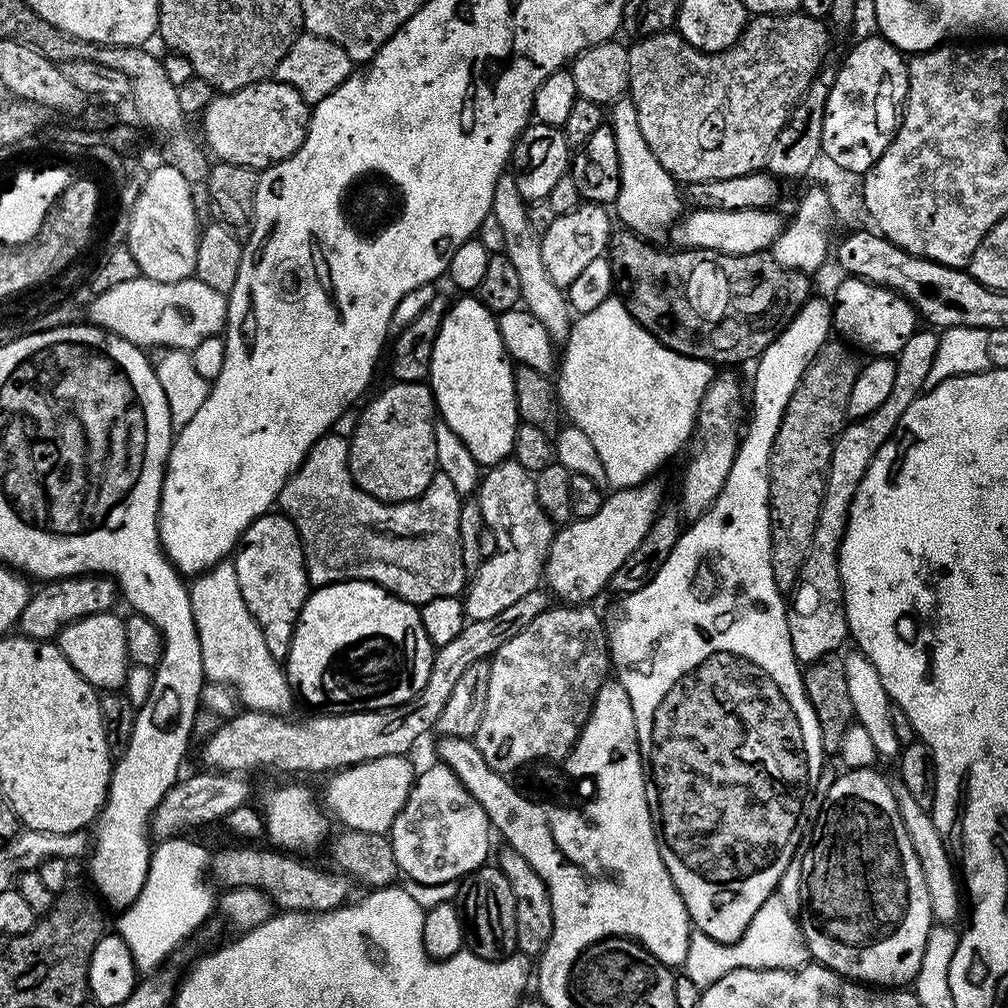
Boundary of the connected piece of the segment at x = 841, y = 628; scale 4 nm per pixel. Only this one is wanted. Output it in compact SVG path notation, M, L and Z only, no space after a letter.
M916 330L912 335L908 336L902 350L895 355L894 387L890 389L886 402L882 402L882 406L878 406L878 410L874 410L874 414L866 414L845 423L844 429L840 432L840 437L832 444L832 457L830 458L830 466L828 467L828 475L824 486L822 506L818 514L818 526L814 526L814 538L810 542L808 557L804 559L800 578L797 580L795 589L790 596L790 611L788 612L790 642L792 643L796 659L801 665L813 664L821 660L824 655L835 653L837 650L842 649L840 647L843 646L844 640L846 644L846 641L849 639L848 619L844 613L846 597L844 595L844 587L842 586L842 578L840 577L840 547L846 534L848 515L850 514L850 506L854 502L854 494L858 490L858 486L862 482L870 462L874 462L880 447L896 433L898 422L902 422L902 414L906 414L906 409L910 407L910 402L918 399L920 393L925 391L928 384L930 366L934 366L934 358L938 354L941 337L935 331L924 331L928 332Z

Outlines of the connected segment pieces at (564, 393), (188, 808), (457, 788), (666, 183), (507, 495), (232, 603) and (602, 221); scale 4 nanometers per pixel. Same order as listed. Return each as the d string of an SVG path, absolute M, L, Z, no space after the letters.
M609 298L605 300L604 302L602 302L600 306L595 307L594 310L591 310L590 313L582 313L580 315L577 315L575 319L571 321L570 327L568 329L568 339L566 343L563 345L563 348L564 348L564 361L562 361L561 364L559 361L559 364L558 364L558 372L560 368L560 380L557 379L555 381L556 394L557 396L560 397L560 407L562 409L563 415L567 417L567 419L568 419L568 416L570 419L572 419L572 420L569 420L571 427L582 430L582 432L586 434L588 438L590 438L590 440L592 441L594 445L594 450L596 450L598 453L598 458L600 458L602 461L603 470L606 473L608 484L613 489L633 488L634 485L645 483L651 477L649 475L652 472L656 471L661 466L662 462L668 456L676 453L684 444L686 446L687 442L693 437L695 427L696 427L697 416L699 414L699 404L702 402L703 395L706 394L706 390L710 386L712 379L714 377L713 365L709 364L707 360L699 360L698 358L690 358L689 356L683 356L682 354L678 354L674 350L670 350L666 346L662 346L662 342L658 342L657 340L655 340L655 338L652 337L652 335L649 334L649 332L645 330L643 326L641 326L641 324L638 323L636 319L633 318L632 315L629 314L629 312L626 310L626 306L624 305L623 300L619 298Z
M200 770L197 776L185 775L162 798L162 802L152 812L150 832L156 838L172 838L183 828L196 828L199 824L223 821L232 810L249 803L250 786L236 774L215 770Z
M433 762L424 773L415 777L409 797L401 812L393 820L390 839L397 859L399 871L416 884L448 884L451 880L460 882L464 877L478 870L486 864L488 856L488 832L490 825L486 810L482 810L480 803L462 786L458 774L450 770L445 764Z
M621 98L611 105L610 108L610 127L614 138L618 142L618 166L620 167L620 189L618 198L614 205L614 216L620 220L625 229L641 234L646 238L656 238L659 232L664 232L673 227L681 219L680 200L682 204L682 192L678 189L676 179L660 165L654 158L650 146L646 146L646 138L642 138L642 130L638 130L638 110L634 110L634 102L631 98Z
M514 458L501 460L499 464L491 465L483 473L478 485L478 503L484 519L484 527L488 528L496 539L496 552L490 559L483 561L463 593L464 615L469 621L494 618L494 614L502 614L506 606L514 606L518 598L541 587L544 580L544 564L548 561L548 551L554 535L554 525L542 510L536 497L535 475L527 472Z
M221 562L207 572L199 573L191 581L190 591L205 677L213 685L223 685L231 690L245 709L291 713L288 711L294 701L294 689L288 683L281 661L274 659L270 650L266 650L266 638L262 638L262 630L256 625L250 610L246 610L246 602L242 602L235 563Z
M581 202L568 213L556 215L554 222L550 222L550 226L539 237L542 266L546 266L550 282L554 282L559 288L567 289L591 261L607 253L613 231L613 217L609 209L602 204Z

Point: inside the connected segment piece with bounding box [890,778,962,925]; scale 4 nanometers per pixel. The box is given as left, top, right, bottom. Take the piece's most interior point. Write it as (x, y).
(943, 889)

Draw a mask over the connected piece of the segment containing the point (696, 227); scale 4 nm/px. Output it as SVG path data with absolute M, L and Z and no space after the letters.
M767 208L693 209L673 229L674 240L682 248L702 248L726 254L754 254L771 249L783 231L786 220Z

